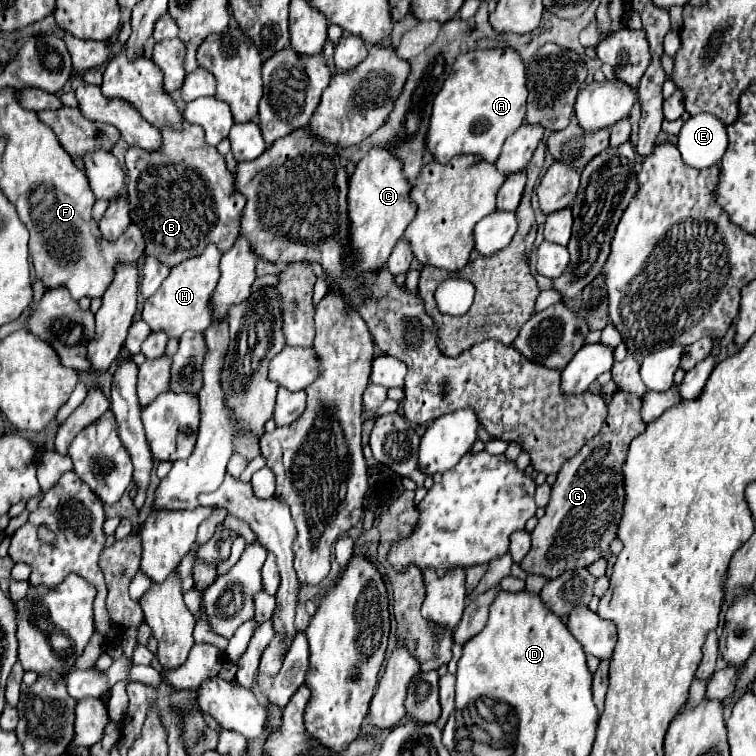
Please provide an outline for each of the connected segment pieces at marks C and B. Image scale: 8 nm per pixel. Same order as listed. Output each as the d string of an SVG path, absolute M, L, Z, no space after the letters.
M372 146L370 152L356 164L350 176L348 212L352 220L352 250L360 270L378 270L386 264L394 244L402 238L406 226L416 214L416 204L410 198L410 182L404 178L402 162L384 146Z
M184 122L184 128L182 128L180 132L178 132L178 130L162 130L162 138L164 138L164 146L162 146L162 150L158 150L158 152L148 152L148 150L142 150L142 148L130 148L130 150L126 152L126 168L128 168L128 186L126 186L126 190L128 190L128 202L130 202L130 218L132 218L132 222L142 230L142 234L144 234L146 252L152 254L152 256L156 256L156 258L160 258L160 260L166 262L166 264L176 266L176 264L184 262L186 258L192 258L192 256L196 256L196 254L202 254L208 244L220 246L222 252L230 250L232 244L236 242L236 238L240 236L240 214L242 214L242 210L244 210L244 206L246 206L246 198L244 198L240 192L236 192L236 188L234 188L234 180L236 180L236 178L234 178L234 174L226 168L224 156L222 156L216 148L212 148L212 146L208 146L208 144L204 142L204 130L202 130L200 126L196 126L196 124Z

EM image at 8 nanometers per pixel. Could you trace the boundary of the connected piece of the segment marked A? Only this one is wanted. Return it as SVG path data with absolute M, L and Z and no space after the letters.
M474 50L456 58L452 72L434 98L428 150L442 164L458 154L478 154L488 162L496 162L504 140L524 124L526 96L526 66L516 50Z

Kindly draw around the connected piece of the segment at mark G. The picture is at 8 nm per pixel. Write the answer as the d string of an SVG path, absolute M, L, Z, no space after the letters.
M618 390L608 404L608 418L600 434L584 444L572 460L564 462L552 486L546 514L532 532L532 550L522 562L522 568L528 574L558 578L568 570L588 568L608 552L616 538L616 526L620 524L624 508L624 458L628 456L632 438L646 428L640 418L640 406L642 396L632 398L628 392Z

